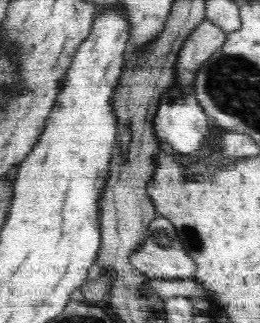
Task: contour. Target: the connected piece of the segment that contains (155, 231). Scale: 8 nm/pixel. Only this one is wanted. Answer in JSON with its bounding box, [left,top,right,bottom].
[130,219,197,280]

